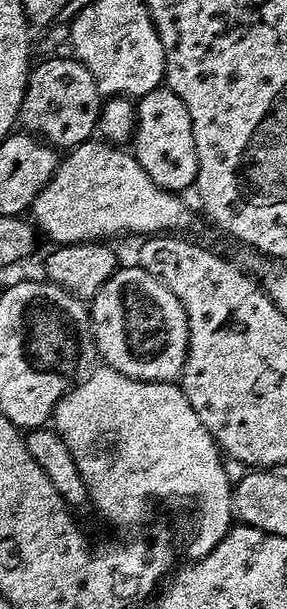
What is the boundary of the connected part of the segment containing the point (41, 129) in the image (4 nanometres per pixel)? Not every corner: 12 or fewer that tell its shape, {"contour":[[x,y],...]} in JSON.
{"contour":[[75,57],[31,67],[19,121],[53,148],[100,121],[96,78]]}

